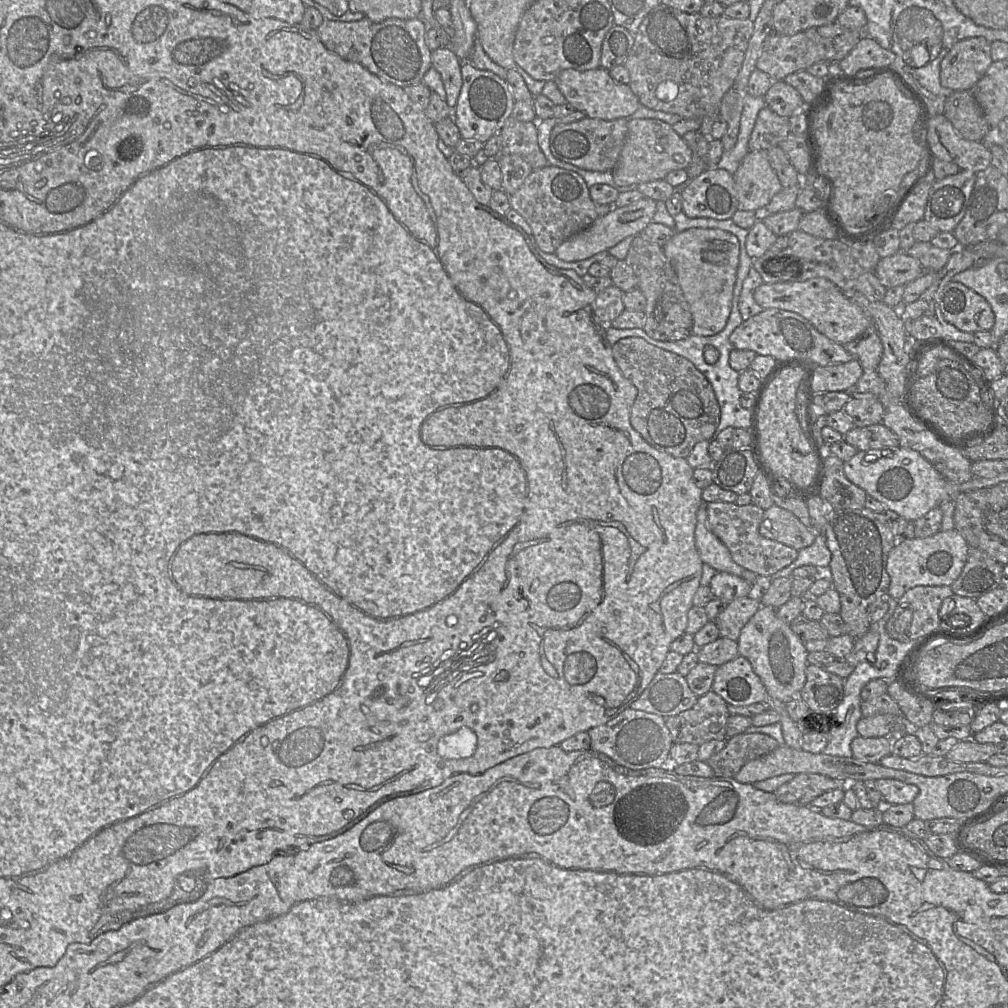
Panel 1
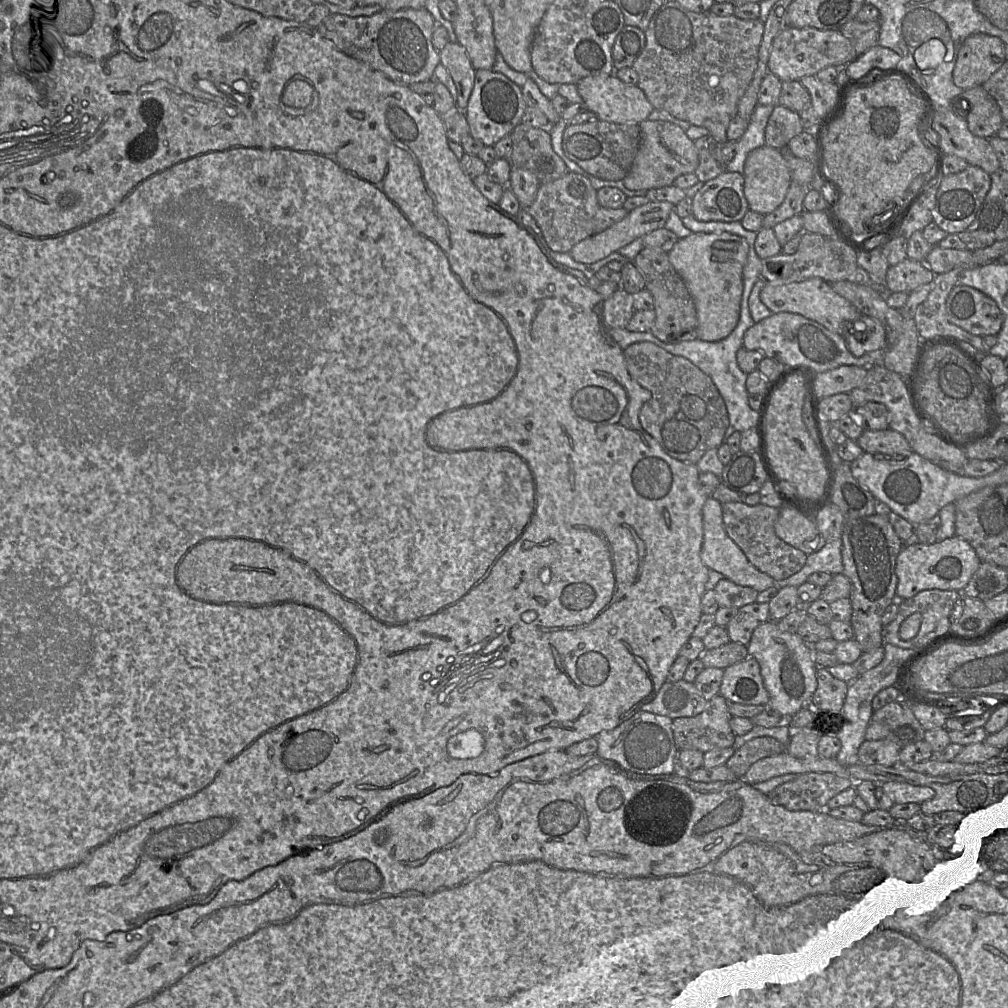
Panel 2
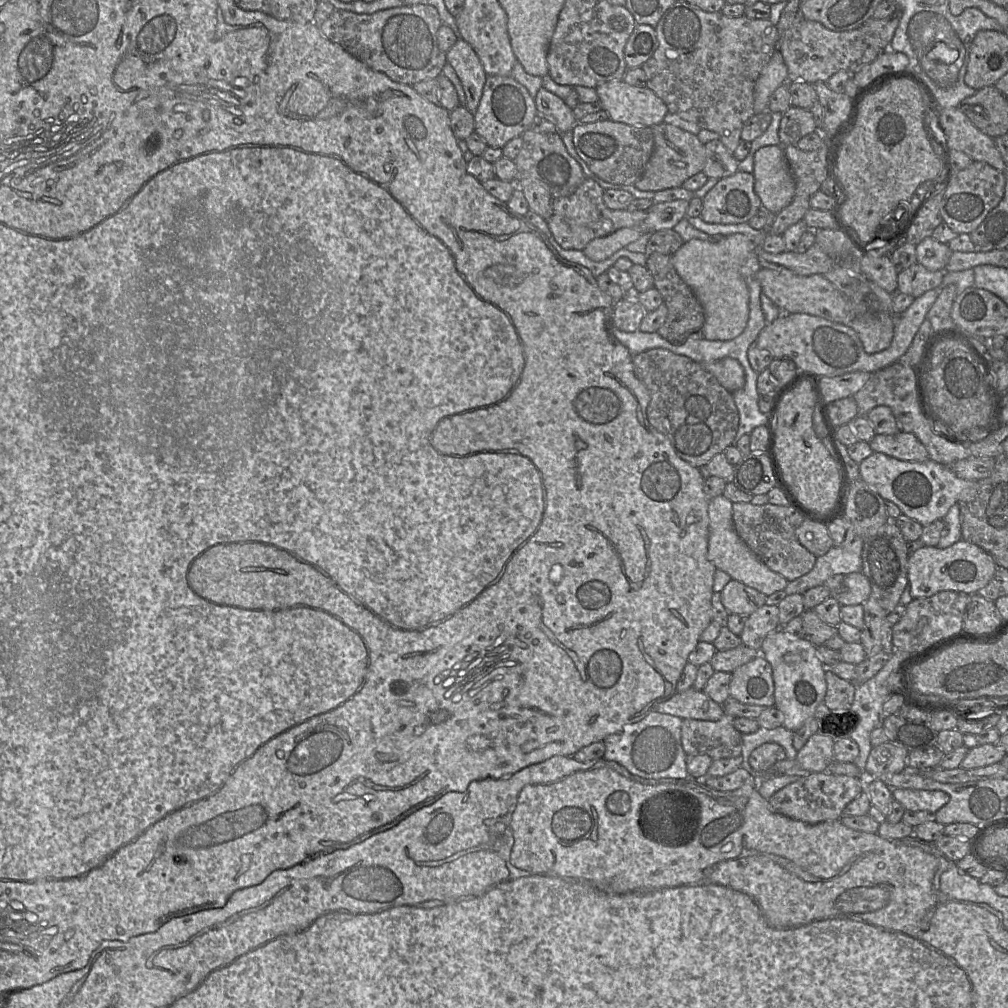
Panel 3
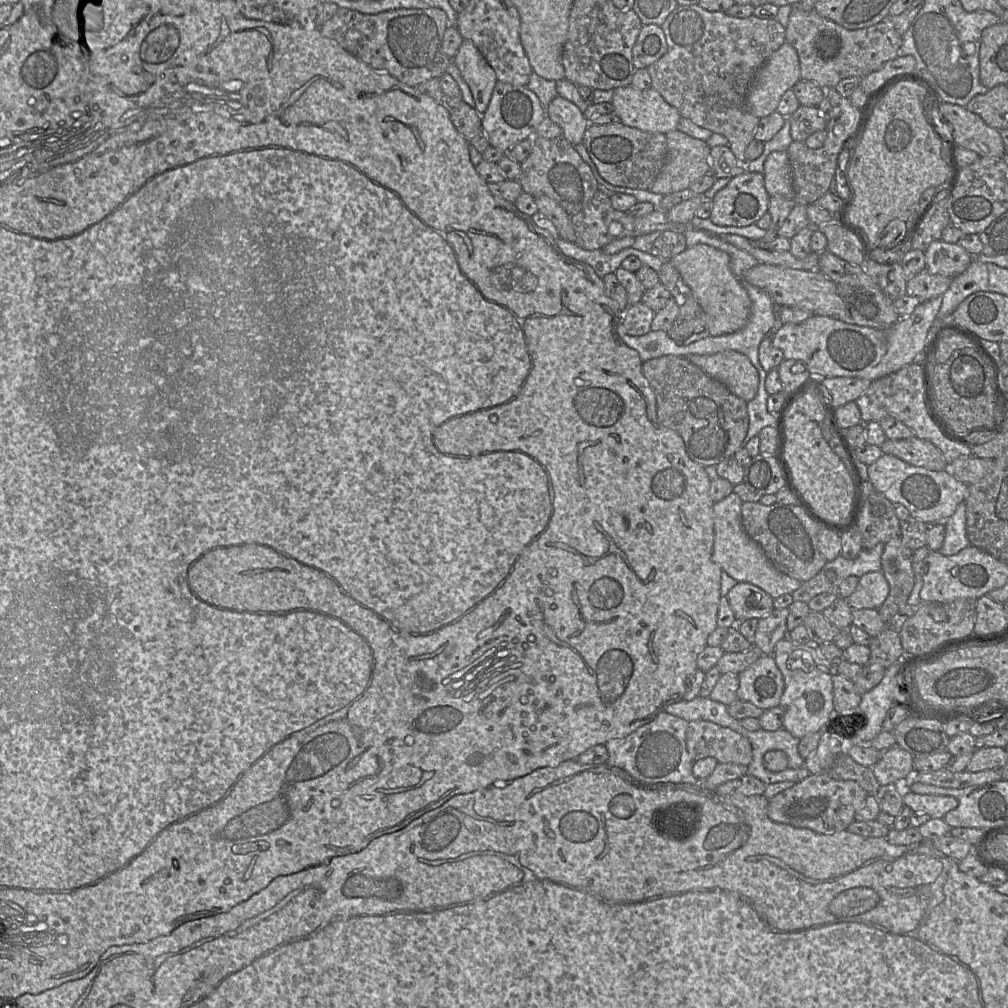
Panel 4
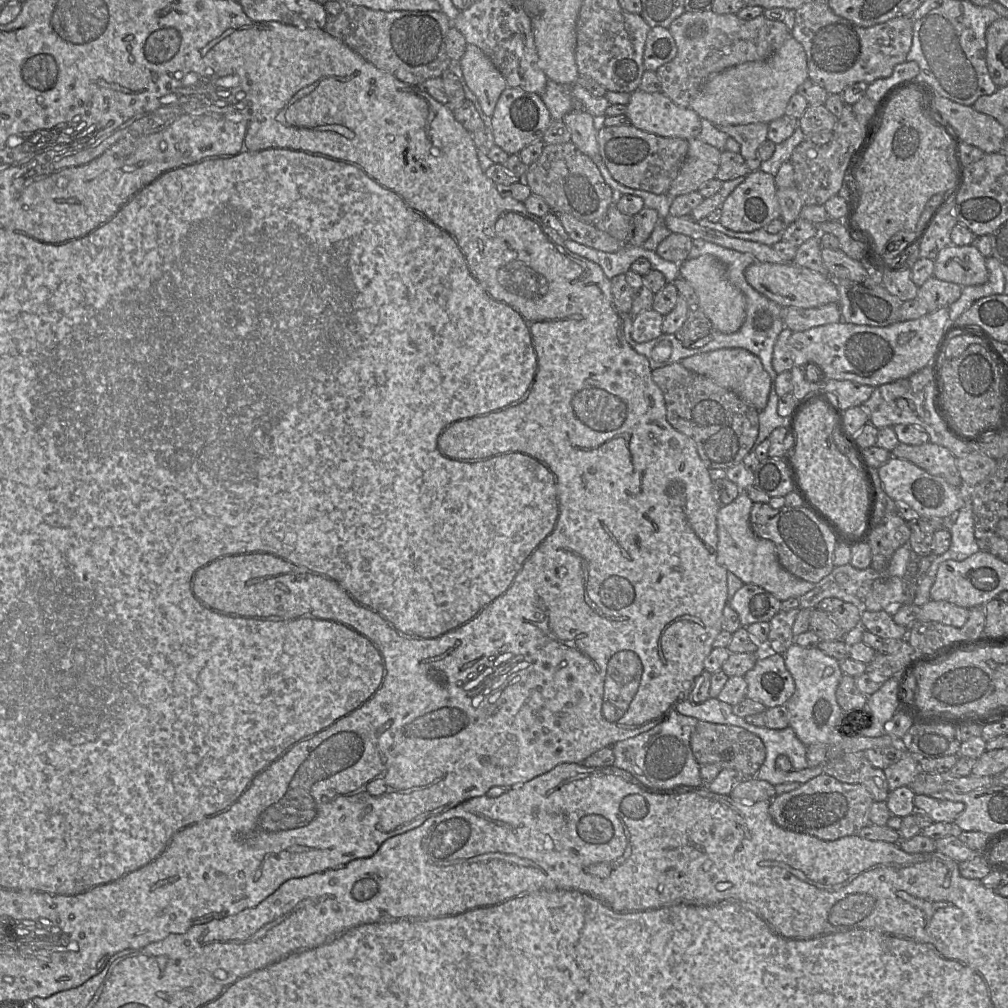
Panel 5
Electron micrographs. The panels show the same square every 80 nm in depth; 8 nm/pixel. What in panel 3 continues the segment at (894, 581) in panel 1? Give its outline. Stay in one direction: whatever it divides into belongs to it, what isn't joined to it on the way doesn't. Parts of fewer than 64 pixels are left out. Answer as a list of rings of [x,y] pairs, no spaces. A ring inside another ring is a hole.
[[[965,540],[942,549],[924,546],[909,555],[908,587],[913,599],[930,597],[942,591],[973,595],[990,582],[997,568],[997,564],[989,553]]]

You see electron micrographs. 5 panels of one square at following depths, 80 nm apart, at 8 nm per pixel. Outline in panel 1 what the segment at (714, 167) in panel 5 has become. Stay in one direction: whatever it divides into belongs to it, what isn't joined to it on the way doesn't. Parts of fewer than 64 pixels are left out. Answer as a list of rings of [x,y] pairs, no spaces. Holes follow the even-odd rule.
[[[630,119],[623,148],[611,174],[620,186],[664,180],[671,171],[686,170],[692,158],[692,150],[672,125],[658,119]]]

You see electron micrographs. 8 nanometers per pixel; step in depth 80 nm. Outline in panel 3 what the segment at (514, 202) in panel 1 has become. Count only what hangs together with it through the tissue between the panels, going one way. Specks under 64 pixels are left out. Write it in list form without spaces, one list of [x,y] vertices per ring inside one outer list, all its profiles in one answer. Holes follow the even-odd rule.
[[[586,177],[577,190],[568,197],[552,200],[552,213],[546,220],[553,240],[563,249],[583,251],[593,239],[604,237],[621,228],[639,229],[647,211],[611,210],[603,201],[604,189]]]

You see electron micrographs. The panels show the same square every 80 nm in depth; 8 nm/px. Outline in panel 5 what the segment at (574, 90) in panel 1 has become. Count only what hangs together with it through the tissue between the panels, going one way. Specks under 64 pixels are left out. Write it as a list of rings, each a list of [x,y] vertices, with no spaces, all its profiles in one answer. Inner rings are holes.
[[[662,92],[631,93],[625,116],[632,126],[662,137],[690,140],[697,138],[702,128],[695,111],[675,104]]]

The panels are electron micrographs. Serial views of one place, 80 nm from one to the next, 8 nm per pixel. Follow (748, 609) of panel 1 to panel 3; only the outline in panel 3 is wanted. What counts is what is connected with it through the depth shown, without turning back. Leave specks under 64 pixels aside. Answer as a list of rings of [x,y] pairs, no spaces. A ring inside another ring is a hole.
[[[763,605],[748,615],[739,637],[747,647],[760,650],[767,635],[776,630],[780,630],[778,606]]]

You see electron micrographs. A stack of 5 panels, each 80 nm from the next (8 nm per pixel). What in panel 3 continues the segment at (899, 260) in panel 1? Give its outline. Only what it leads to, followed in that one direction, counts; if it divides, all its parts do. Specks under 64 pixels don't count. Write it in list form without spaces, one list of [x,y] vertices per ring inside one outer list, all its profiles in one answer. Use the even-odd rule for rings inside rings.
[[[917,263],[898,273],[897,291],[913,297],[919,297],[925,292],[938,289],[943,281],[945,271],[931,271]]]

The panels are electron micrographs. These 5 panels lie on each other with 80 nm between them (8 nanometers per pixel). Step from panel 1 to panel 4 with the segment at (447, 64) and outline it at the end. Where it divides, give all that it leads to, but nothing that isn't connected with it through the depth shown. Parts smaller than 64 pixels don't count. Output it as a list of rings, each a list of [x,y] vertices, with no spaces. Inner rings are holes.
[[[464,39],[457,54],[452,58],[473,96],[474,109],[483,115],[498,82],[496,73],[482,53],[470,40]]]

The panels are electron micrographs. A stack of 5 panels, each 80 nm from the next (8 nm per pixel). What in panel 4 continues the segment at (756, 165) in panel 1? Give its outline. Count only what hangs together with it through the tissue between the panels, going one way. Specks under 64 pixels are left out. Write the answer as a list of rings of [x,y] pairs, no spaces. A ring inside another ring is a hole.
[[[773,151],[764,162],[765,188],[770,197],[795,199],[792,168],[786,151]]]

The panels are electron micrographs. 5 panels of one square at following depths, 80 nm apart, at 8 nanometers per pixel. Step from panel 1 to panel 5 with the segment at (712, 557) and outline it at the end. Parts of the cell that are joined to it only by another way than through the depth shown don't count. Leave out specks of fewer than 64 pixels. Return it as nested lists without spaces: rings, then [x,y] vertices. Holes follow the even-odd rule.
[[[741,492],[728,505],[721,506],[717,513],[717,561],[728,572],[733,573],[744,584],[755,584],[781,602],[789,598],[799,598],[815,587],[814,583],[800,579],[785,570],[778,561],[776,546],[767,539],[758,537],[750,525],[753,501]]]

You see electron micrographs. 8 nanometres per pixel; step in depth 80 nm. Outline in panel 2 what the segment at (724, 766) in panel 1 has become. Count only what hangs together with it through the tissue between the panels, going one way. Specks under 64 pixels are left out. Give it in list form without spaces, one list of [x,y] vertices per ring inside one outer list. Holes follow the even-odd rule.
[[[756,737],[736,748],[725,766],[737,778],[743,778],[744,774],[755,762],[766,757],[778,755],[784,751],[785,747],[775,738]]]

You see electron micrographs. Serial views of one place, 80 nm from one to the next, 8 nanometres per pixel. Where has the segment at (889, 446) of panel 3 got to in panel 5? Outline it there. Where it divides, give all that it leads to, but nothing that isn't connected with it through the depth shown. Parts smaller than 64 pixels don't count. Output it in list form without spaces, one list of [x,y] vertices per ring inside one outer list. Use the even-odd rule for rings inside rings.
[[[927,442],[921,445],[898,444],[891,456],[905,459],[932,475],[942,477],[950,485],[962,487],[956,457],[945,447]]]

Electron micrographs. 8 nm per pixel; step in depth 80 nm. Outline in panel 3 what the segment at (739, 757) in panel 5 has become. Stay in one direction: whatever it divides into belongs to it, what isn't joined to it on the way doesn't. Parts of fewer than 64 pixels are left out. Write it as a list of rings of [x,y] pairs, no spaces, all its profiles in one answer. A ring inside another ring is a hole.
[[[726,713],[717,721],[683,719],[681,744],[687,756],[734,758],[742,753],[742,733],[734,727],[734,718]]]

